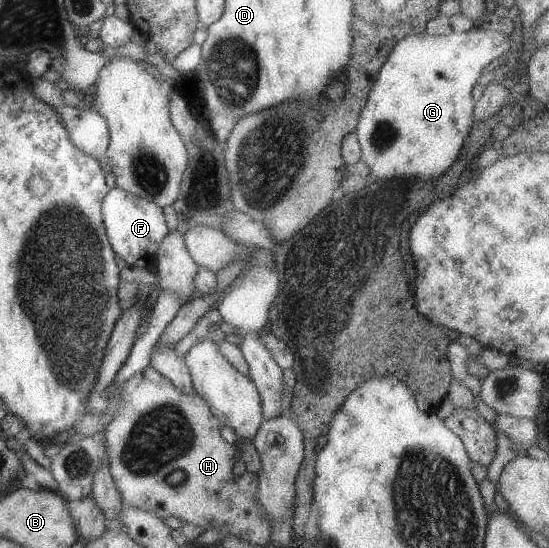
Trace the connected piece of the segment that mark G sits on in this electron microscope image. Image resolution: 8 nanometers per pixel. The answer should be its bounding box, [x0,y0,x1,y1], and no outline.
[355,27,513,180]

